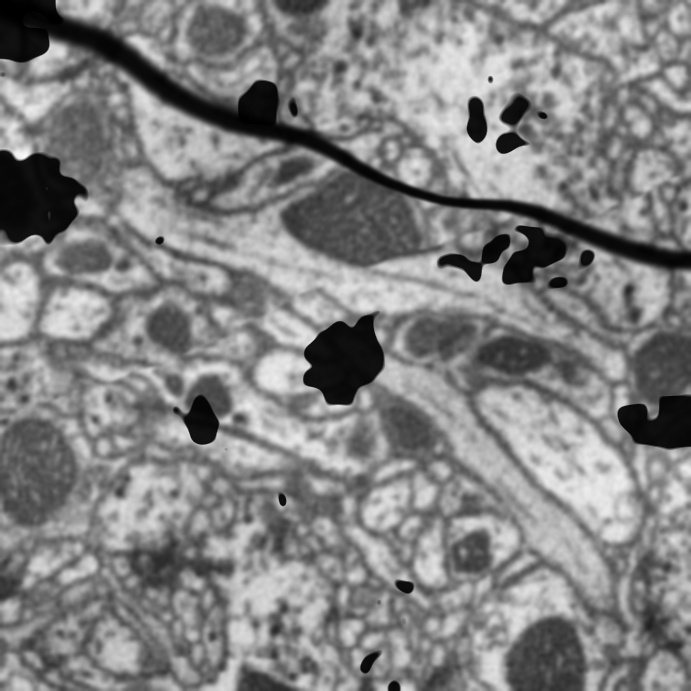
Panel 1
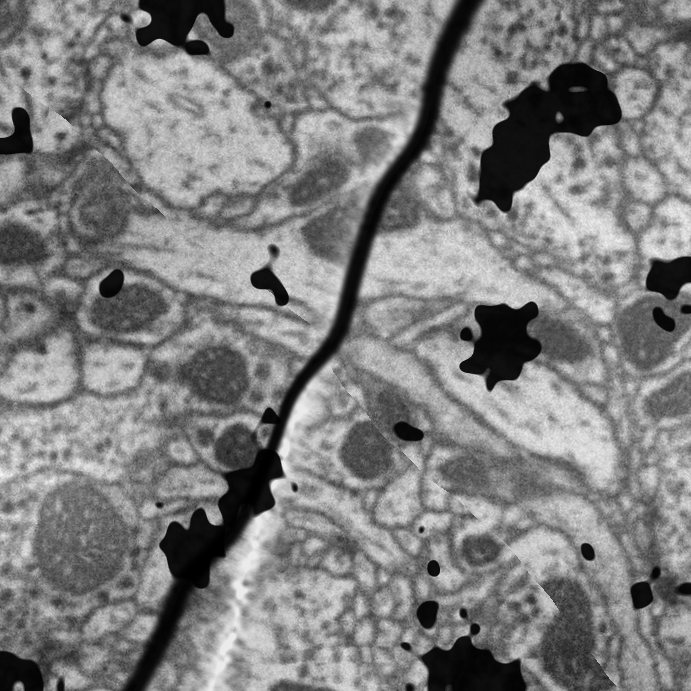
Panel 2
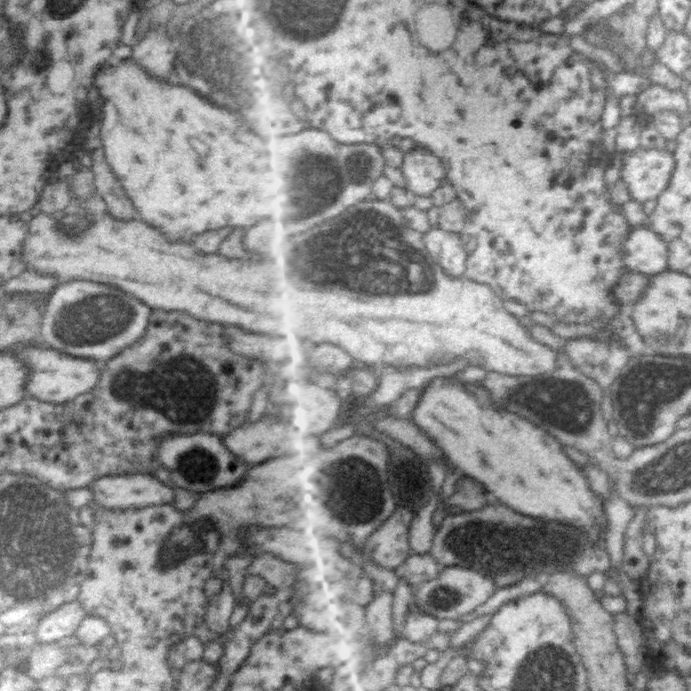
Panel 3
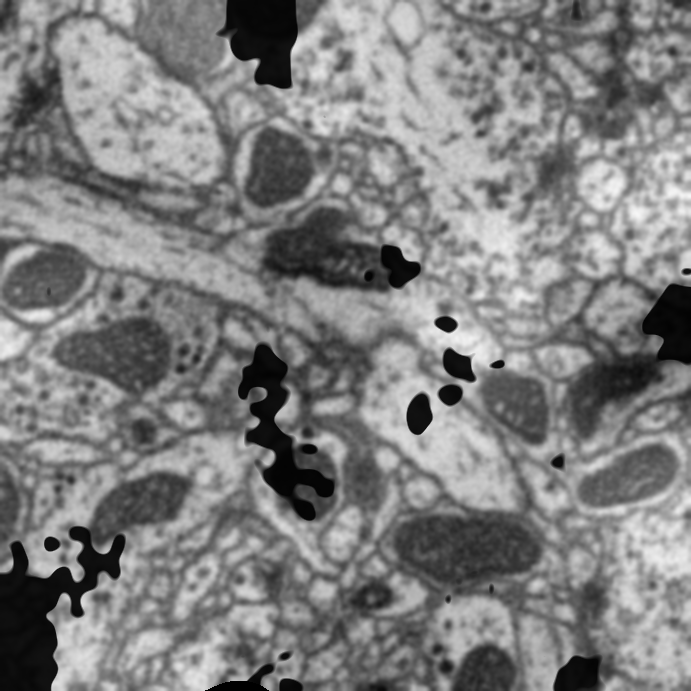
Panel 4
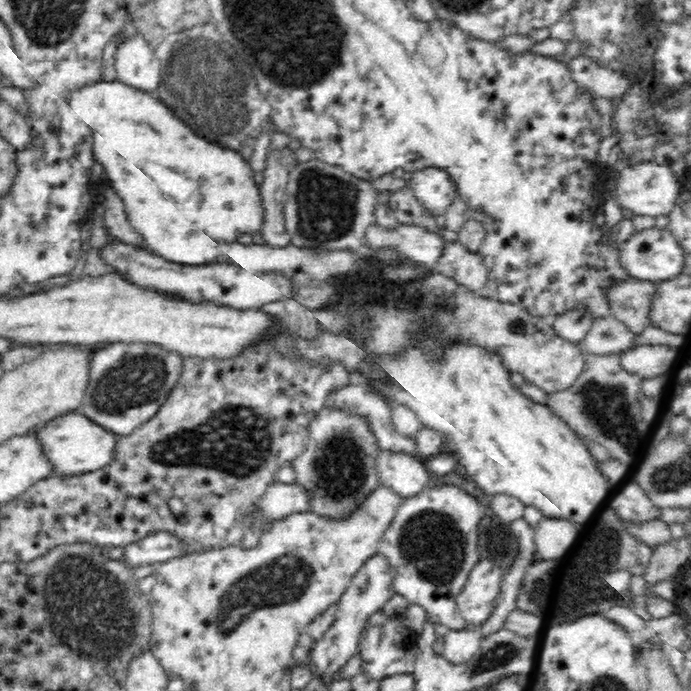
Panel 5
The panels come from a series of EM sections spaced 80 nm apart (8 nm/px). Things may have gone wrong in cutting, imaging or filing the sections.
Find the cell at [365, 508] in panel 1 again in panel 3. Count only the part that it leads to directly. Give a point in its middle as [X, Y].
[390, 546]

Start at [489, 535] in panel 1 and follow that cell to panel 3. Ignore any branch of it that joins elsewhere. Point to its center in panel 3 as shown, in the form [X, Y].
[458, 592]

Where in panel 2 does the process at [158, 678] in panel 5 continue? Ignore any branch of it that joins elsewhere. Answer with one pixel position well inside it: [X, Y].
[112, 618]

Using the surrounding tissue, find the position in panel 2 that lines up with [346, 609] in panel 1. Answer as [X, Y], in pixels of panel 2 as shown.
[364, 607]

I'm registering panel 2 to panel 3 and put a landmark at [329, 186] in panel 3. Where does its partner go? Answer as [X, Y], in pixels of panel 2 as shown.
[344, 164]

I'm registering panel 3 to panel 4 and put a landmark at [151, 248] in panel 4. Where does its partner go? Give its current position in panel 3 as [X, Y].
[196, 283]

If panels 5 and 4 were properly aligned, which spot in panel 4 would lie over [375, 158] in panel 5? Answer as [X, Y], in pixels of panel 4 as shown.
[335, 122]

